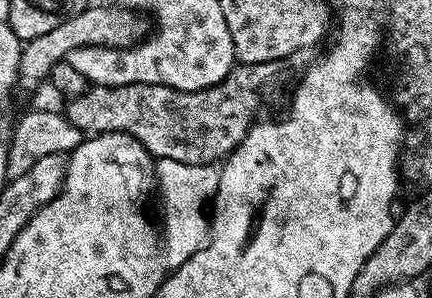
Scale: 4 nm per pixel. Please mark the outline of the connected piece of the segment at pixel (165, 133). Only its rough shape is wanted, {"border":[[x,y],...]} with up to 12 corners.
{"border":[[283,64],[236,65],[216,87],[87,86],[83,133],[122,131],[155,160],[225,160]]}

